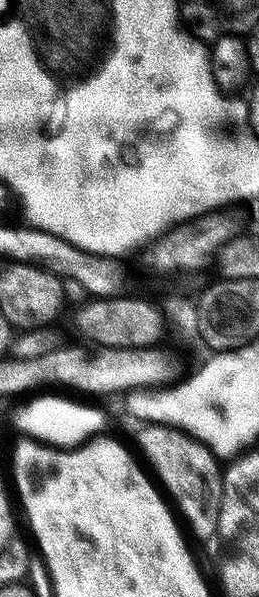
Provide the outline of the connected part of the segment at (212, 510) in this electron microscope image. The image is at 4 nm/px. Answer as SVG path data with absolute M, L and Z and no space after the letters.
M152 423L142 424L138 429L141 429L137 433L137 445L142 453L140 456L144 458L147 465L149 460L148 468L155 474L160 488L167 494L168 500L175 506L176 512L180 514L183 521L185 516L184 524L186 526L189 524L193 528L194 535L201 541L207 540L208 537L216 538L223 476L218 458L213 456L213 452L202 441L190 437L182 429Z

